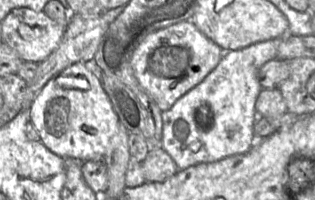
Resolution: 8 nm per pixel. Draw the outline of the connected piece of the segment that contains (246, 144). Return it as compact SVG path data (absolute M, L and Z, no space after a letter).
M275 38L257 42L242 49L226 51L216 68L202 82L162 113L161 147L171 156L179 170L243 154L255 145L258 141L254 136L254 124L257 119L255 103L262 90L259 82L259 70L266 62L277 58L281 42L282 38Z

